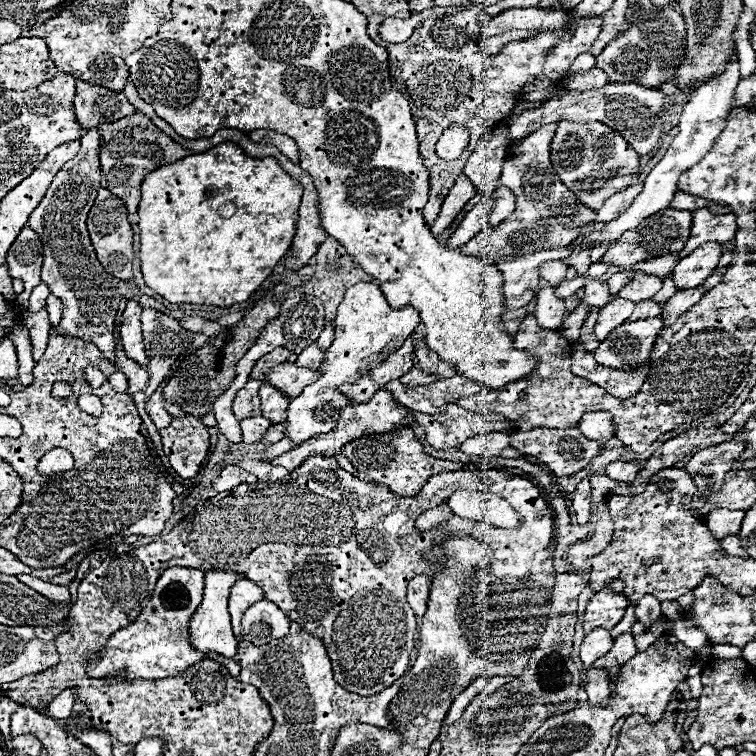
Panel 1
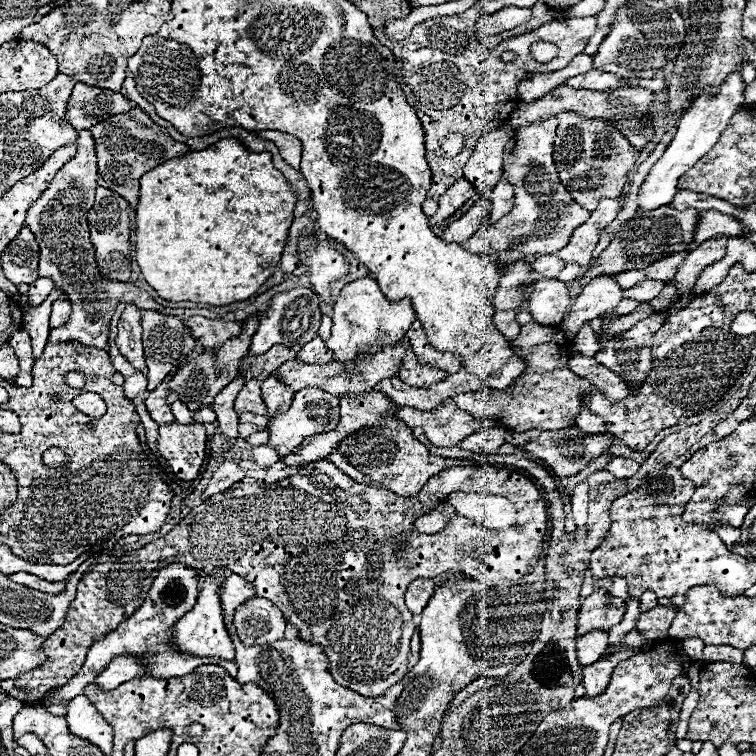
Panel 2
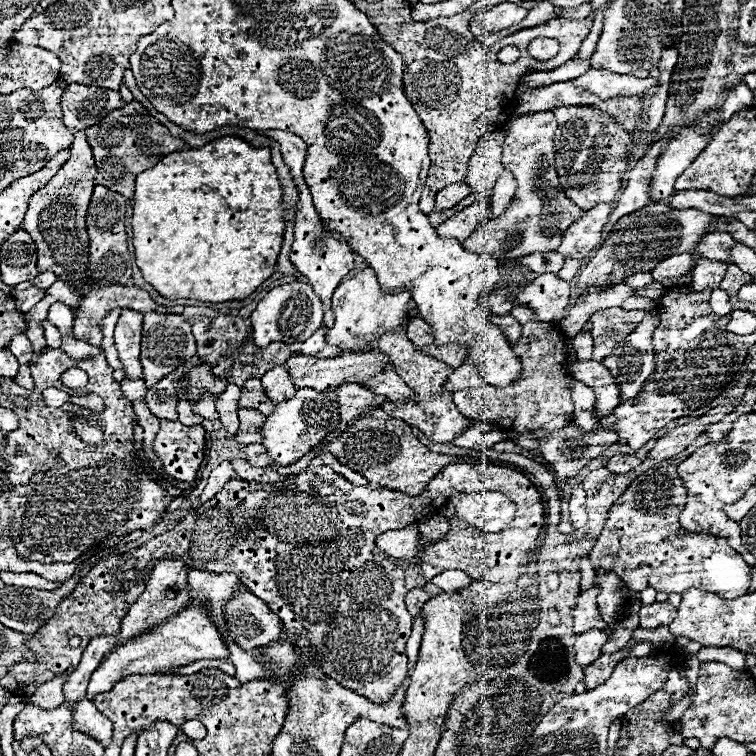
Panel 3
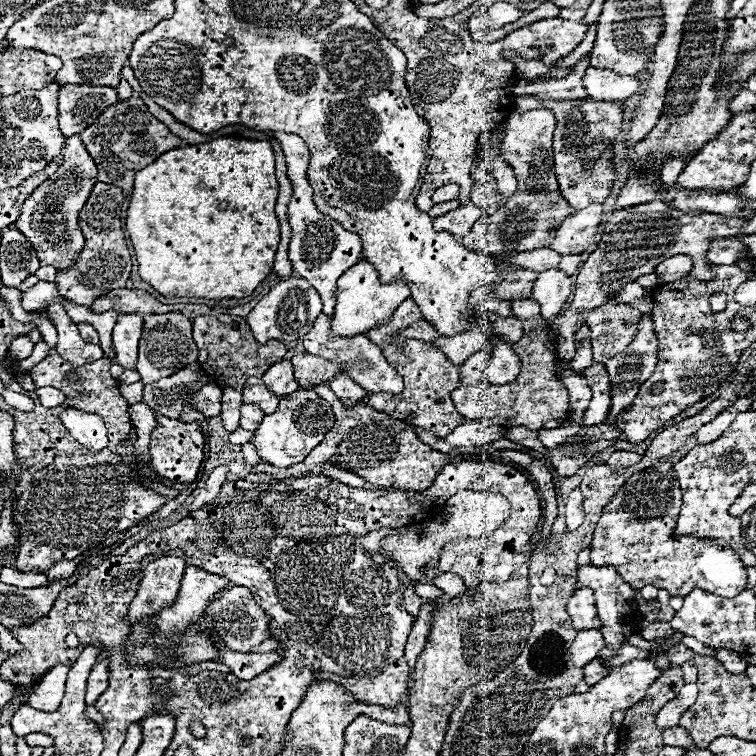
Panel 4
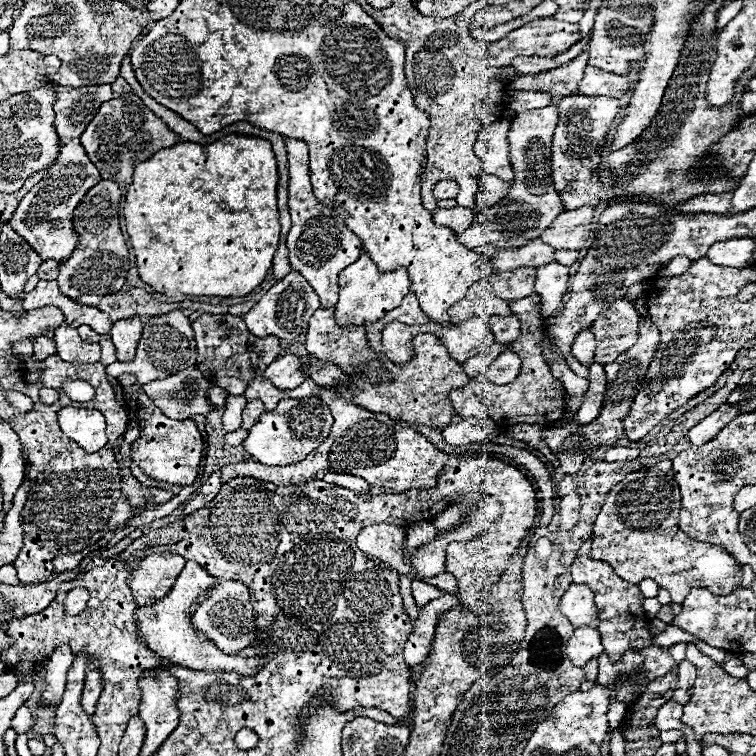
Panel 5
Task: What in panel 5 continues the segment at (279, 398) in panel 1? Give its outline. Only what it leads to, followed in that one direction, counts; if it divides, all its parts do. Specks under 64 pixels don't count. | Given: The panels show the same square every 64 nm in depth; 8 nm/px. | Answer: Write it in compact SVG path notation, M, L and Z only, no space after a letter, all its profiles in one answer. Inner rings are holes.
M284 354L278 360L274 360L266 368L264 376L270 378L272 384L278 386L280 390L292 390L306 380L302 372L302 358L298 358L296 354Z

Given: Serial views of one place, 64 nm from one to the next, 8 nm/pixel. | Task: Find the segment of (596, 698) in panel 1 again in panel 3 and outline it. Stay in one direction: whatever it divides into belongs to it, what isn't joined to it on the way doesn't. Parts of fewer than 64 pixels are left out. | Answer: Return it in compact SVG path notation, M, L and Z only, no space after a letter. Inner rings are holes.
M620 650L620 652L614 652L614 654L602 654L598 660L584 666L584 684L586 684L586 688L590 690L594 686L604 684L610 678L614 666L624 658L626 658L626 650Z

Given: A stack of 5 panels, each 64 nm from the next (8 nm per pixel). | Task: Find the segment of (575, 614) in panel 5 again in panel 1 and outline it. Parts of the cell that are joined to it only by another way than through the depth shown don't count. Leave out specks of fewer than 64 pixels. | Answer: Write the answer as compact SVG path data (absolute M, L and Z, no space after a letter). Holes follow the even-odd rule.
M602 588L600 592L596 592L590 598L586 612L584 612L585 634L590 633L594 628L600 628L600 626L604 626L606 630L614 628L622 620L626 606L628 606L626 596L614 594L610 588Z

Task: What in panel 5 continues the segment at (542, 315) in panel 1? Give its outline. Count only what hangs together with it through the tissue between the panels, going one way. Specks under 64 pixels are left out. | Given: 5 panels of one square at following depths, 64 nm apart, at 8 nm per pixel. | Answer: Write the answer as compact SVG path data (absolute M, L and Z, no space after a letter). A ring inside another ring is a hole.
M550 262L536 268L536 286L534 292L542 298L544 316L552 316L560 306L564 292L568 290L568 266Z

